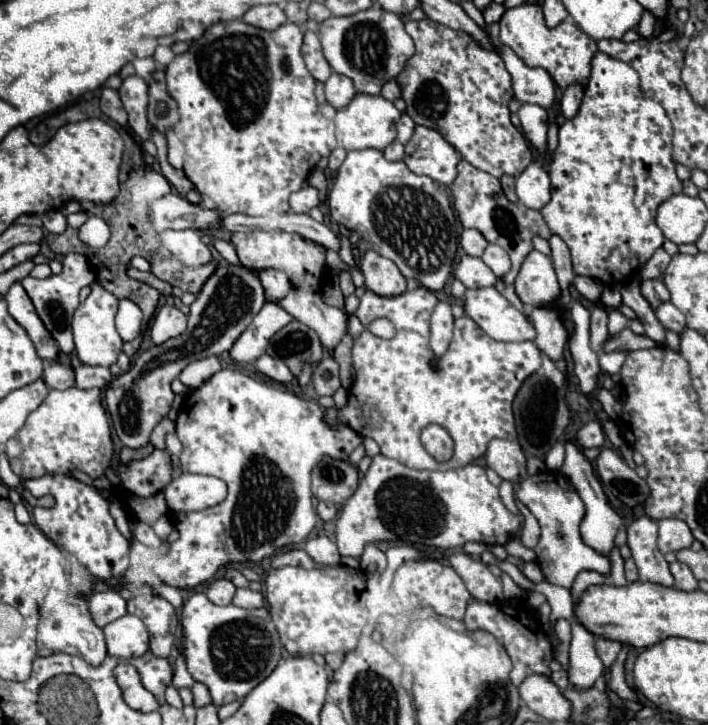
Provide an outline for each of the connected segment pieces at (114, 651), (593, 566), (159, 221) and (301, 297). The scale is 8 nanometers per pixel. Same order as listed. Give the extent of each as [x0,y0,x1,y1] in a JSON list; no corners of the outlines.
[[104,614,148,658],[516,470,610,588],[150,192,220,232],[278,288,350,350]]

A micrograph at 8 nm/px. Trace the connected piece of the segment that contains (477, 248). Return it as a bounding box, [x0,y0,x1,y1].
[460,230,488,256]

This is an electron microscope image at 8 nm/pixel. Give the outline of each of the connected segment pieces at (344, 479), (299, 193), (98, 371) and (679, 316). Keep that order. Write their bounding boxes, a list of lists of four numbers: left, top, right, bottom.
[[312,456,358,504],[288,186,320,214],[76,366,112,388],[656,302,686,334]]

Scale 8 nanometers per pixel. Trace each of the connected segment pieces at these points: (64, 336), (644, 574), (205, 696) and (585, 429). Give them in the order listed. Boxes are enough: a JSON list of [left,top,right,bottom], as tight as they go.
[[22,254,96,354],[628,516,674,586],[192,682,212,708],[578,418,606,448]]

